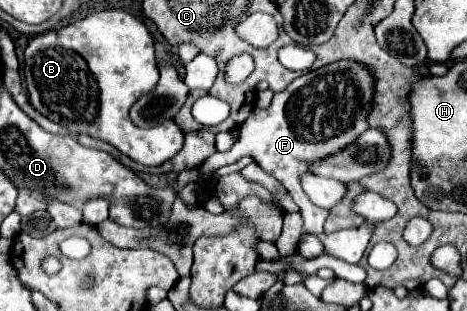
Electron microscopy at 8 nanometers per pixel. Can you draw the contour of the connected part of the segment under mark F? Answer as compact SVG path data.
M341 59L321 69L309 71L297 77L287 89L273 95L267 109L253 109L253 113L239 127L237 143L227 153L211 155L199 171L211 173L223 165L229 165L241 157L253 157L267 173L279 179L285 189L291 193L293 201L299 205L305 219L305 231L315 233L325 245L327 253L343 259L347 263L357 263L369 244L374 224L391 219L397 213L396 205L377 193L361 193L355 197L355 213L363 215L365 222L358 228L337 231L326 235L323 223L329 215L329 209L321 209L309 201L301 187L301 177L309 173L313 161L331 157L359 139L363 131L369 129L367 115L373 109L375 95L375 77L363 63Z

